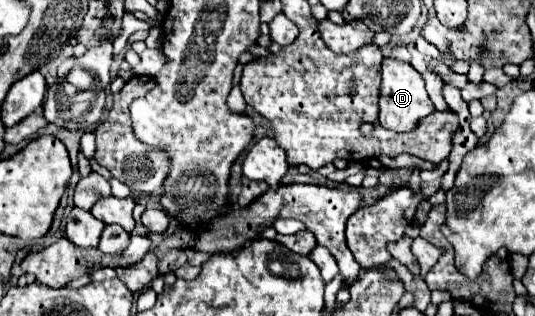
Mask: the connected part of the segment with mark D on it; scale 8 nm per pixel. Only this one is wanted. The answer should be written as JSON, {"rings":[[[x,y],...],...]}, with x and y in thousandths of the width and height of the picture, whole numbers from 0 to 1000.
{"rings":[[[736,184],[714,190],[714,310],[710,310],[710,392],[725,411],[755,418],[778,399],[785,373],[796,373],[800,354],[811,348],[804,304],[793,278],[793,247],[785,228],[770,215],[763,196],[748,196]]]}

